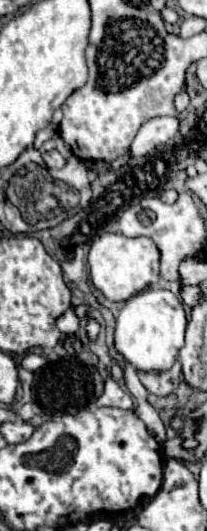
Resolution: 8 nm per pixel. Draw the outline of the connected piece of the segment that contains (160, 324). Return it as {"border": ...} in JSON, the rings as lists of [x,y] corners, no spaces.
{"border":[[[147,289],[131,297],[121,309],[115,325],[115,349],[137,371],[167,371],[183,347],[187,315],[177,295],[165,289]]]}

